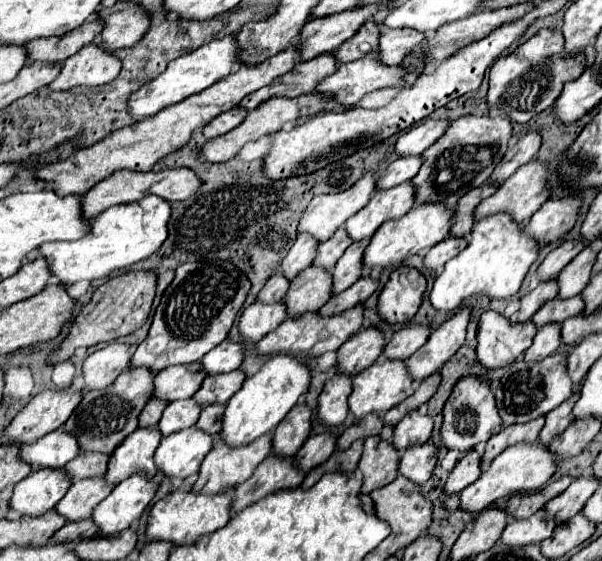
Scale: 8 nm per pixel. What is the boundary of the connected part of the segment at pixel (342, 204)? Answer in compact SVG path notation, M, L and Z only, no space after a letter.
M366 173L362 181L354 183L346 191L314 197L298 223L298 231L310 233L318 243L324 243L336 233L336 229L340 229L346 223L348 217L352 217L370 201L374 181L376 175Z

